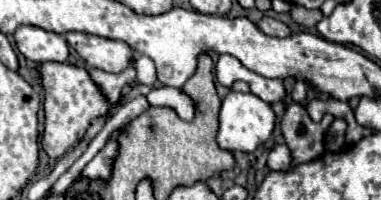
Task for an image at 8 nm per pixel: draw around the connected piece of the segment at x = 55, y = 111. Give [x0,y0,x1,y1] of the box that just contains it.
[40,62,110,158]

